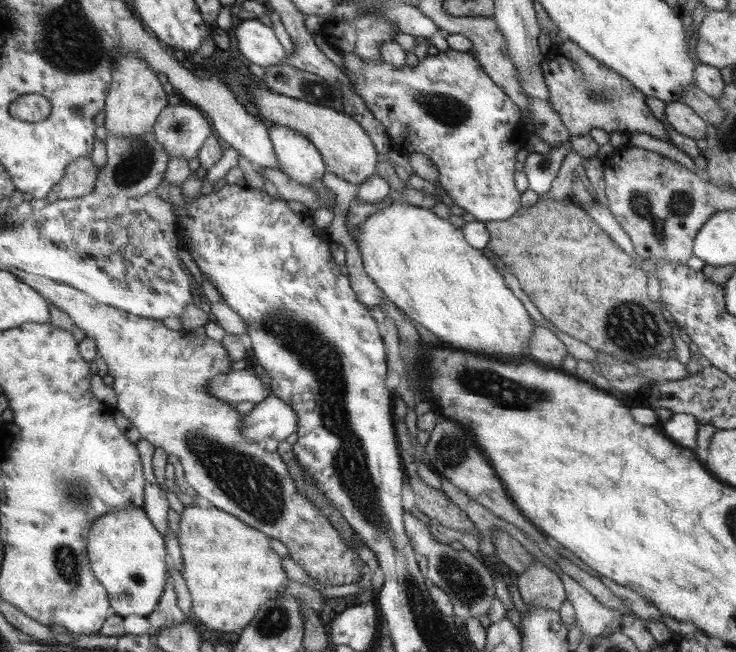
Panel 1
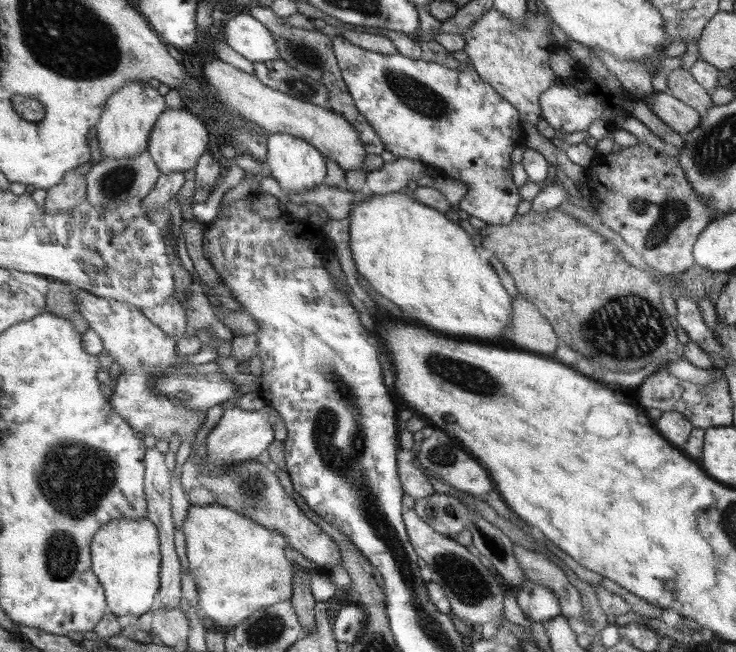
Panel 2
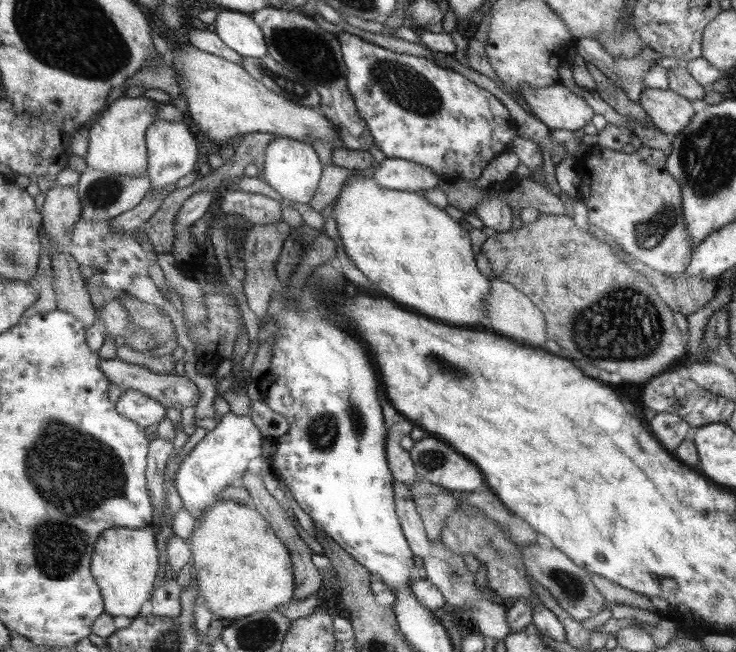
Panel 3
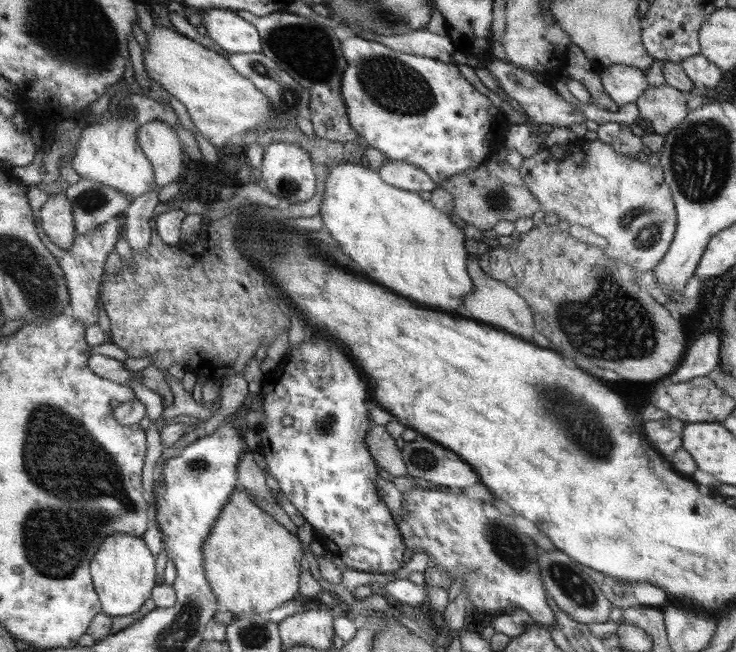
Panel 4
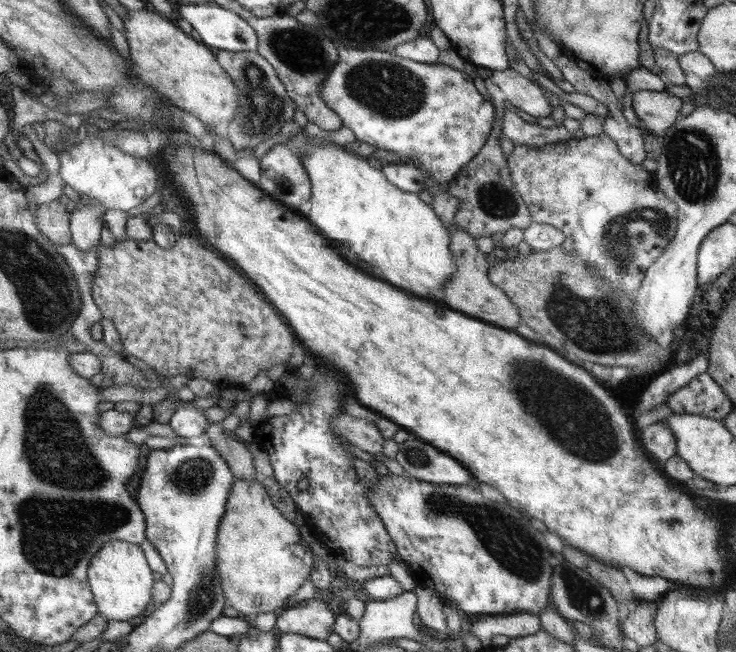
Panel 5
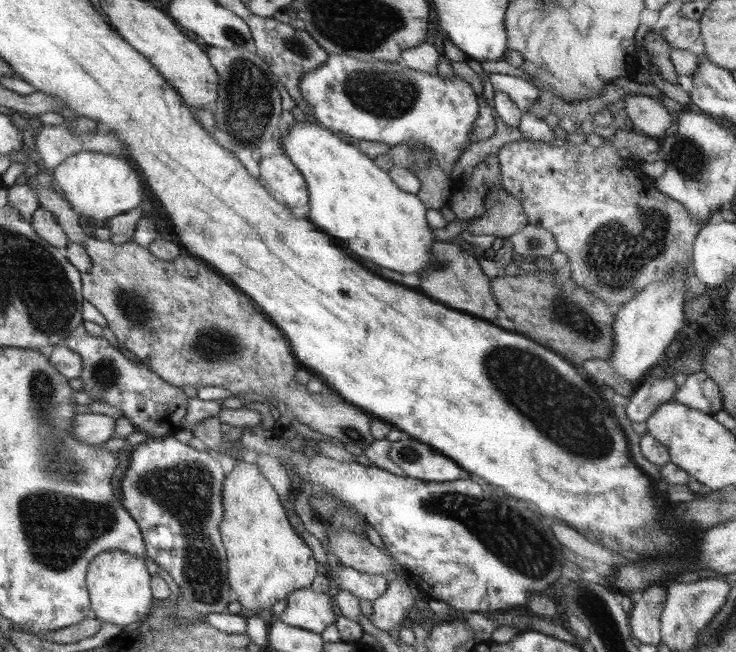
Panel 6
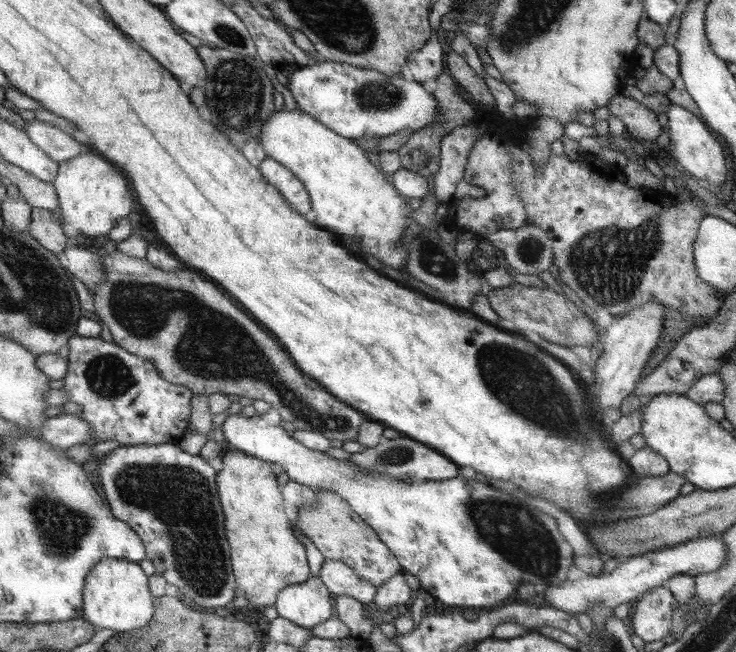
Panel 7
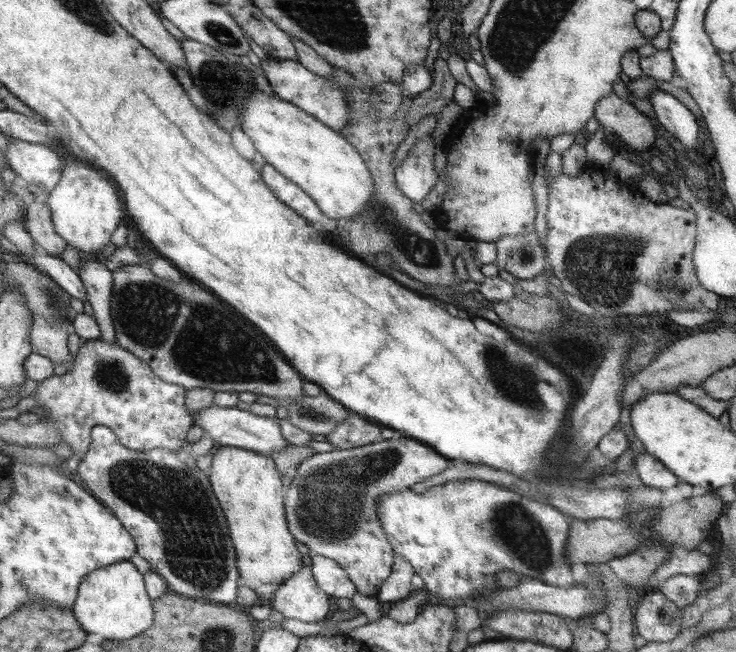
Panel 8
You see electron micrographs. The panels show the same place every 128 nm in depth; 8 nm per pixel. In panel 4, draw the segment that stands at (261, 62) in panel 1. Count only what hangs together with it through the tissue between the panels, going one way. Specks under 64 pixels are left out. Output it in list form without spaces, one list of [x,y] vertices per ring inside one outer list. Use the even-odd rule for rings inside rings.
[[[204,9],[201,30],[229,54],[261,52],[264,43],[257,27],[237,11]]]

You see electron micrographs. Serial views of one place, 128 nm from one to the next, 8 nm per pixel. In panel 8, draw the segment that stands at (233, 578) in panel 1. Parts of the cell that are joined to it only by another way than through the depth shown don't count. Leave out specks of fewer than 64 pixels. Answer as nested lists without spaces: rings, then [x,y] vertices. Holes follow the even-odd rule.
[[[221,446],[212,456],[208,476],[214,495],[224,509],[229,534],[237,554],[240,584],[252,588],[260,602],[270,602],[285,580],[302,570],[302,554],[286,524],[284,484],[276,466],[264,454],[244,448]]]

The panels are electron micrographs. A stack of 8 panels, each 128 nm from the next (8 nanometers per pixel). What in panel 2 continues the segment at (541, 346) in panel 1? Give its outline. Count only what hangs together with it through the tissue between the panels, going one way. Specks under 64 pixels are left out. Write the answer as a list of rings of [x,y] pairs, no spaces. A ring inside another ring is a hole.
[[[520,294],[514,296],[512,320],[506,330],[518,348],[537,355],[554,357],[558,344],[562,344],[545,314]]]

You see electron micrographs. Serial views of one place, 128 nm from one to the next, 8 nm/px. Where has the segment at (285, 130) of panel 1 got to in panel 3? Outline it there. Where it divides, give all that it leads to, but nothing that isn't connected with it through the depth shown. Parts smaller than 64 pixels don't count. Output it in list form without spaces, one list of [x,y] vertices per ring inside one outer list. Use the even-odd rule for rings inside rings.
[[[276,137],[264,150],[266,161],[264,169],[260,172],[264,175],[265,182],[278,192],[285,202],[300,202],[309,204],[318,190],[318,184],[324,170],[324,163],[319,160],[319,155],[310,144],[304,144],[297,139]]]

